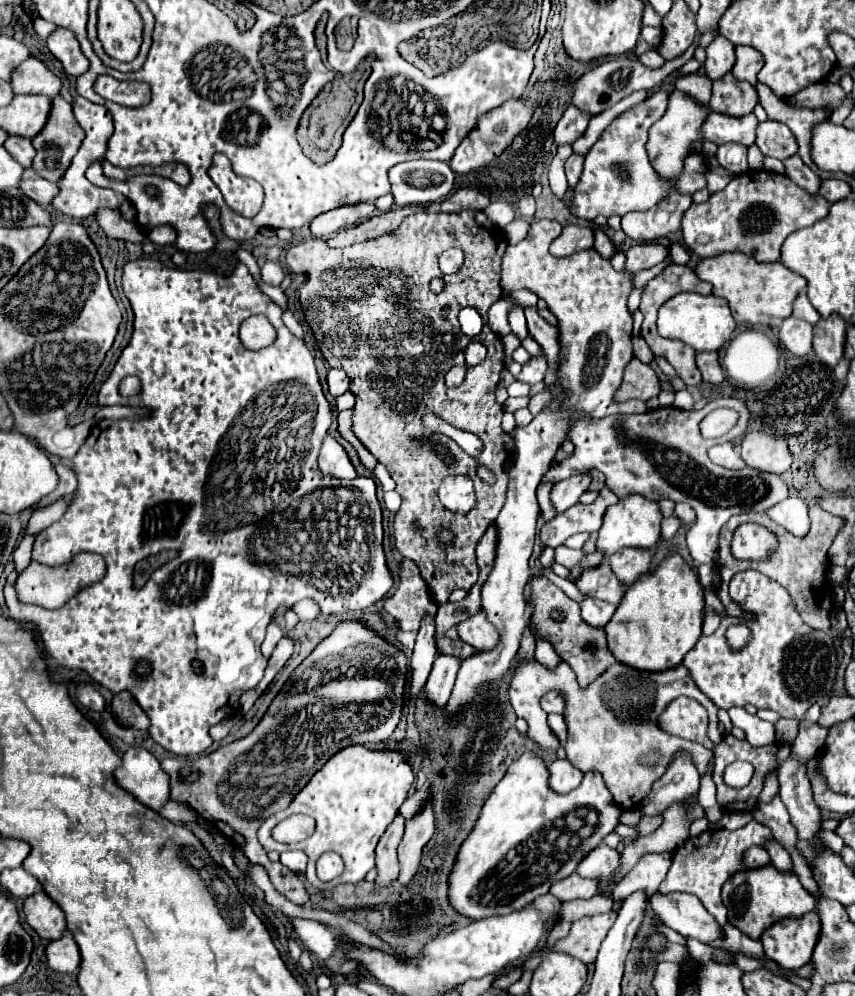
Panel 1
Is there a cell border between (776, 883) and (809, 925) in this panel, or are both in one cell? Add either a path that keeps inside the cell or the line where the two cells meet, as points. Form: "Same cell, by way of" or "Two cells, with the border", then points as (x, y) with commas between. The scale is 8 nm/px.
Two cells, with the border (760, 940), (764, 932), (776, 924), (778, 920), (796, 919), (816, 910)

